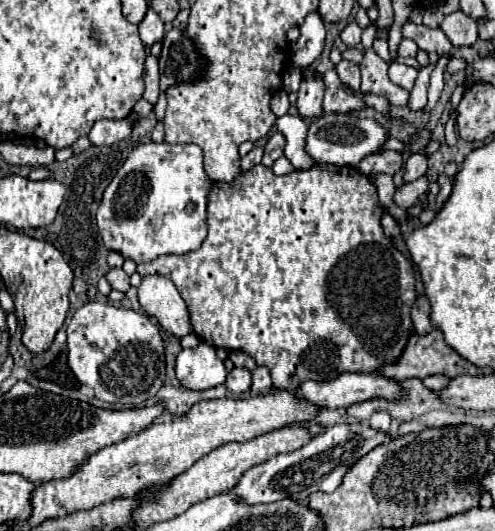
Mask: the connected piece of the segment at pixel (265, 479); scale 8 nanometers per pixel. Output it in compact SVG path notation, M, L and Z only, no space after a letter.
M336 424L326 428L320 436L314 436L306 446L252 466L230 492L236 496L236 500L246 504L270 504L284 498L304 502L312 492L318 490L330 494L338 488L342 476L354 462L358 462L358 458L380 444L388 444L390 440L392 436L388 432L374 430L368 424Z

